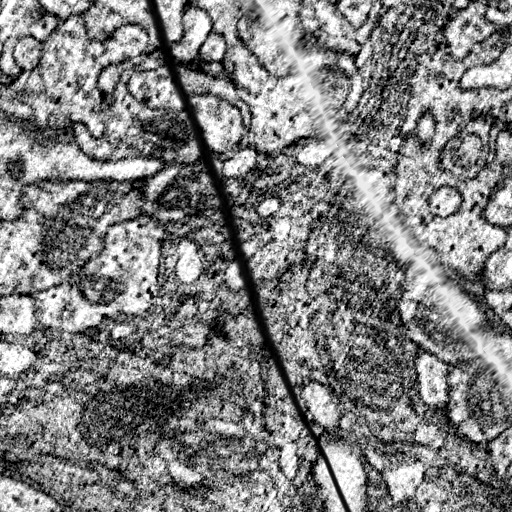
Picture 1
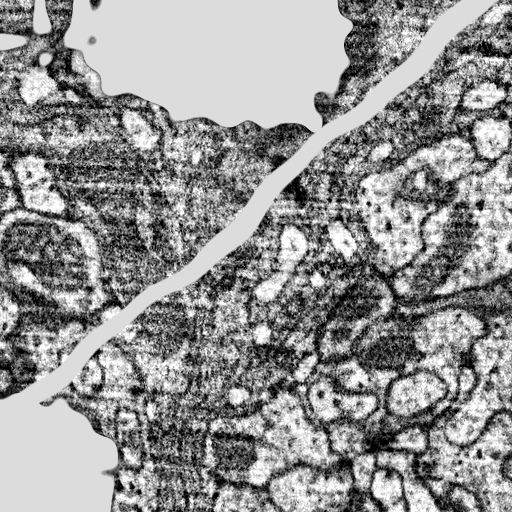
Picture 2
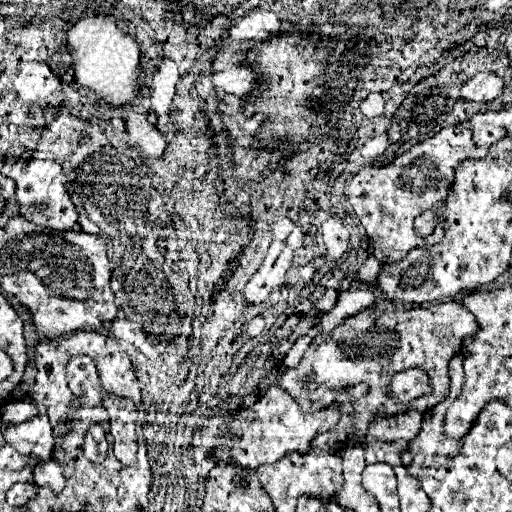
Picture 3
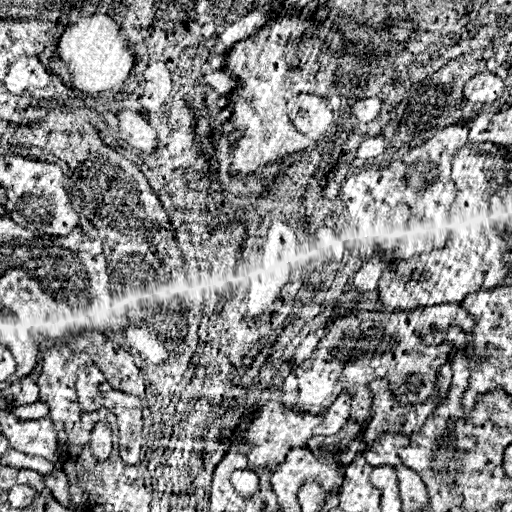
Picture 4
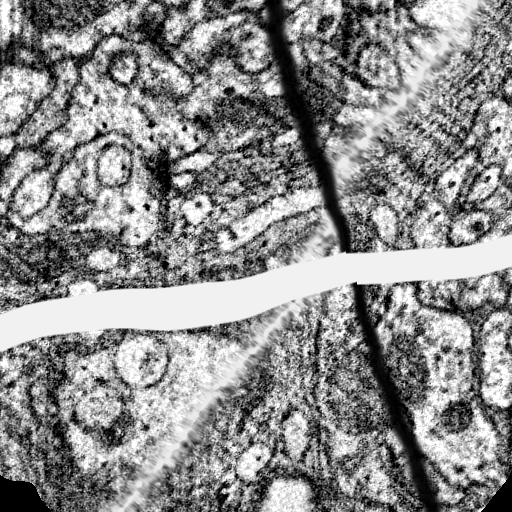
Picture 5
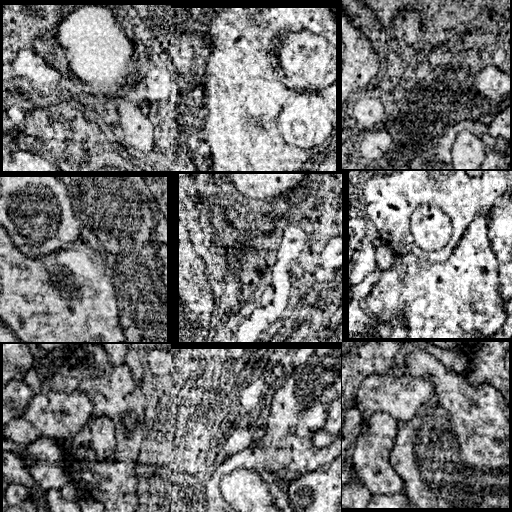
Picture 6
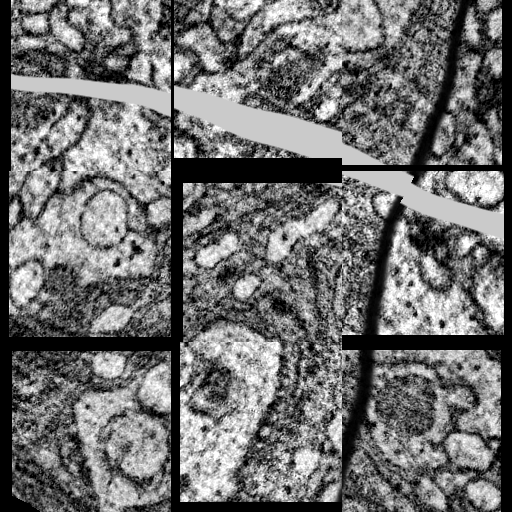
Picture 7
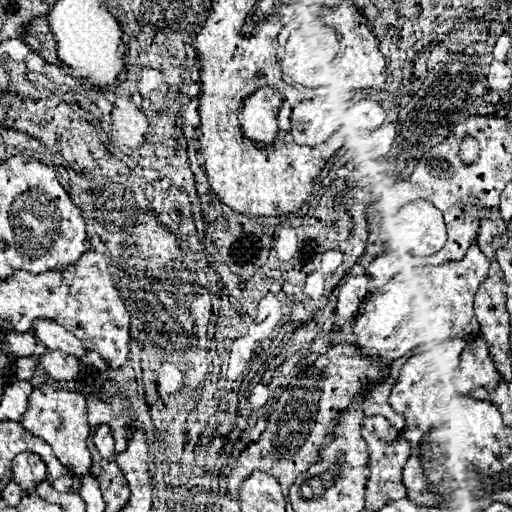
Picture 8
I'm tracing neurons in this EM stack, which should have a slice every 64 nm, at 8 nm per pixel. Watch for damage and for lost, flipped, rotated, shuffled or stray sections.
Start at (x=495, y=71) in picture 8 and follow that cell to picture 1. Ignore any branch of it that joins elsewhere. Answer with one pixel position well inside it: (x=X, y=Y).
(x=11, y=357)

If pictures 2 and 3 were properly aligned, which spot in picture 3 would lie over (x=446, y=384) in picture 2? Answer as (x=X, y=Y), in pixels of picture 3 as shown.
(x=441, y=378)

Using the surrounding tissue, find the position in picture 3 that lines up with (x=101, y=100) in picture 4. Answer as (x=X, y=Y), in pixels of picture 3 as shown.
(x=106, y=99)

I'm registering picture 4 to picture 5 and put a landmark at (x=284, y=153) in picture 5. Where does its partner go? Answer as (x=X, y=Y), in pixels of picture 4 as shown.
(x=302, y=332)

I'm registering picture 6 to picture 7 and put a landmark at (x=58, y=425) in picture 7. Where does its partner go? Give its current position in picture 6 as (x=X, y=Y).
(x=385, y=36)

